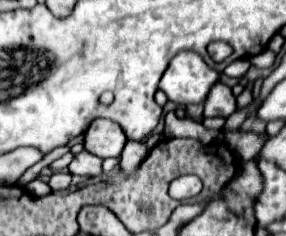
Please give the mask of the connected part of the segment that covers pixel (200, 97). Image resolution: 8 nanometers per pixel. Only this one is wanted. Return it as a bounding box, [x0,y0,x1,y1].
[160,50,220,106]

